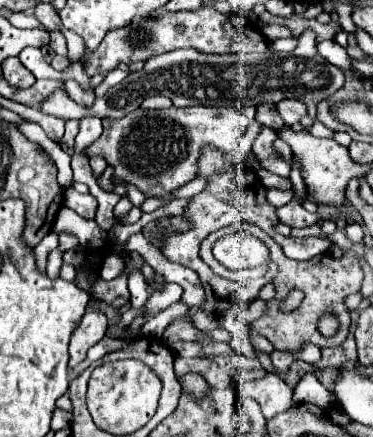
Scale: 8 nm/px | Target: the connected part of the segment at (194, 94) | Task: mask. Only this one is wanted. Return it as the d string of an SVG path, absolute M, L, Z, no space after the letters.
M306 30L298 38L298 46L292 52L204 54L194 48L186 48L152 56L146 60L140 72L132 72L126 80L112 86L100 100L92 104L90 110L76 104L64 90L56 90L46 102L42 102L40 110L66 120L80 120L88 112L100 118L122 118L136 110L144 98L154 94L168 96L174 106L236 106L238 102L258 106L262 102L278 104L284 98L300 98L308 104L308 114L316 116L316 104L334 94L334 66L318 56L314 32Z

